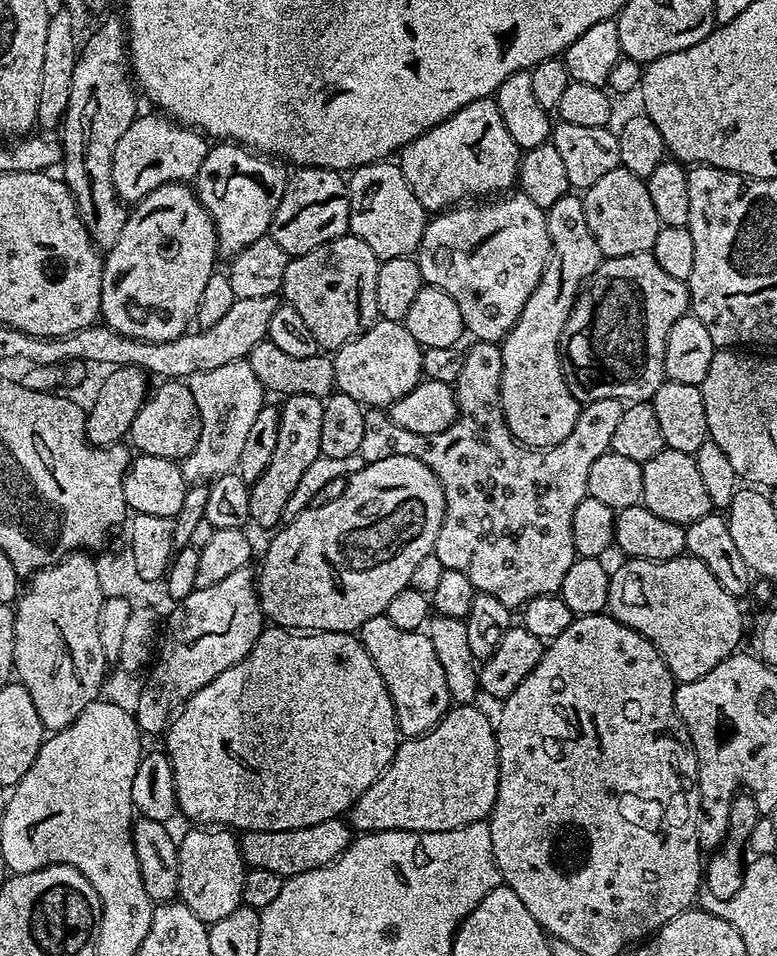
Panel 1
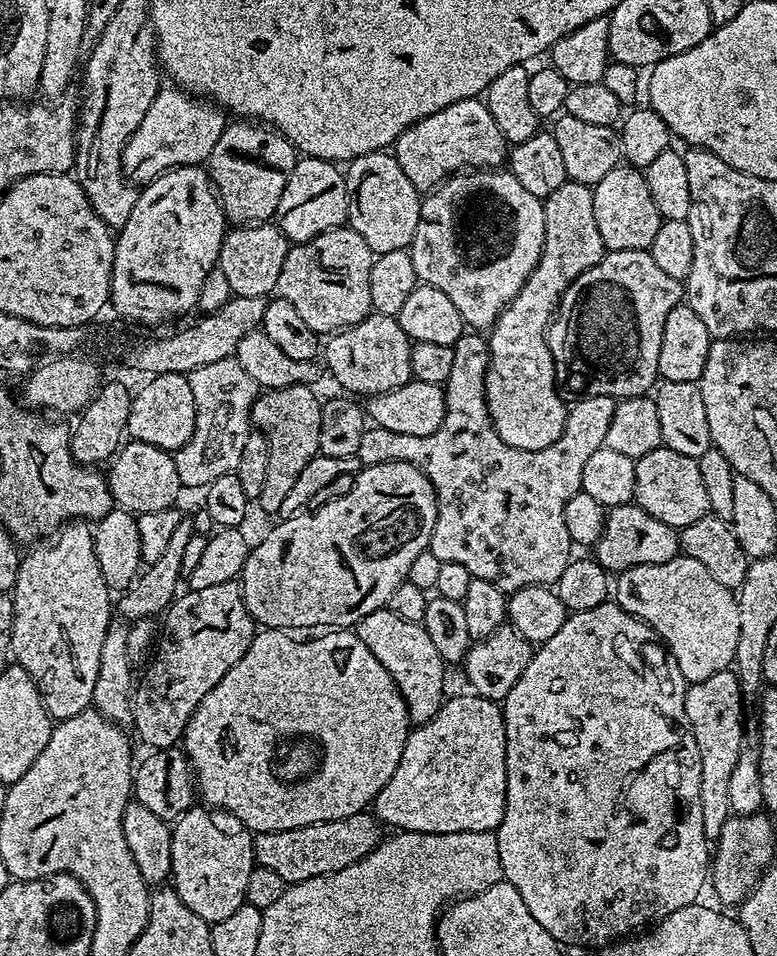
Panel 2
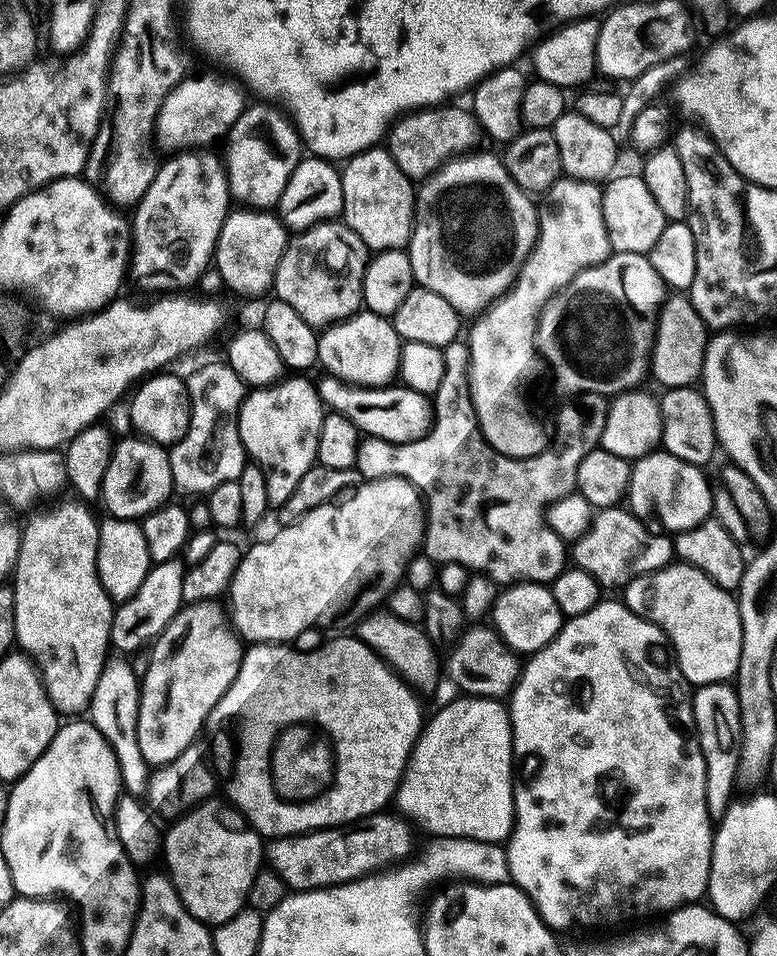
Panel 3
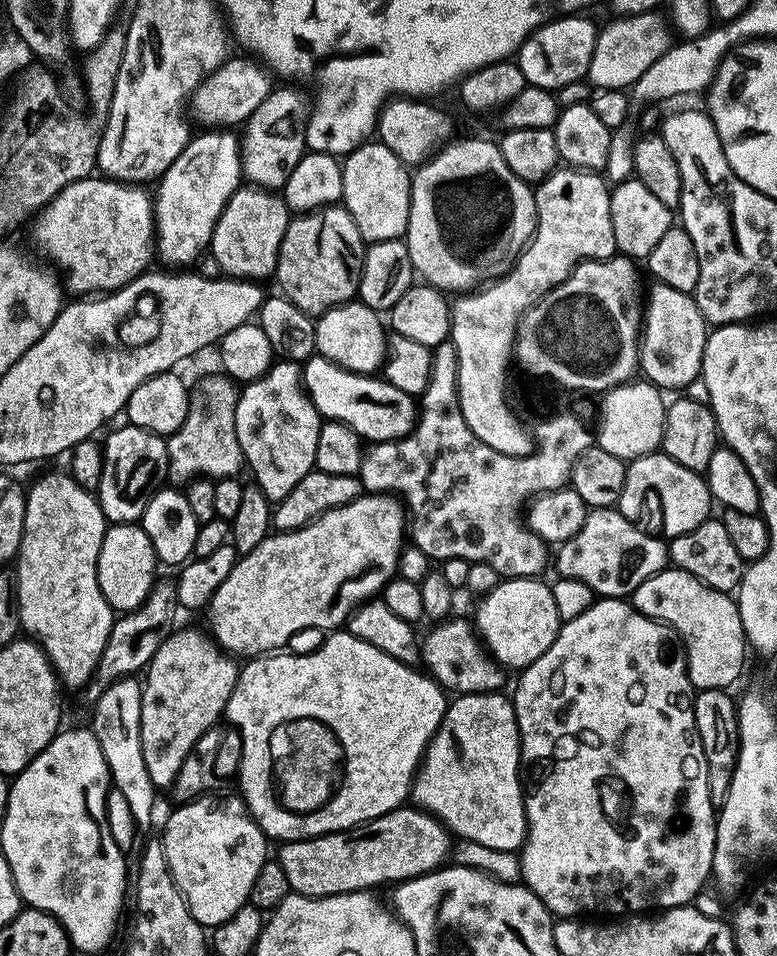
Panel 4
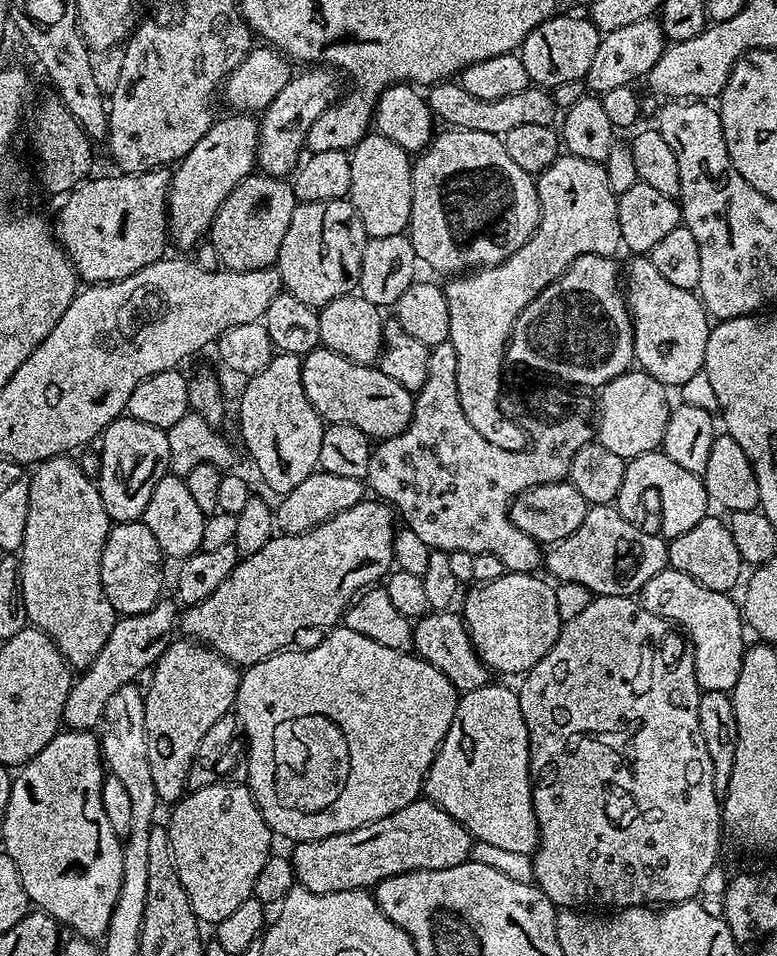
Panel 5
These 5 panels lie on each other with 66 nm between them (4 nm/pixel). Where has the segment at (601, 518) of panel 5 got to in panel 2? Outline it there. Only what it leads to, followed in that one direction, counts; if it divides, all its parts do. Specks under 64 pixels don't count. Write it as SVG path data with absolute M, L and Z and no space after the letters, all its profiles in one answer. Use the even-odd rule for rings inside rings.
M635 502L613 508L605 515L602 538L594 545L594 559L609 574L619 574L634 566L670 562L678 555L681 555L679 531L666 522L658 522L658 518L646 514Z

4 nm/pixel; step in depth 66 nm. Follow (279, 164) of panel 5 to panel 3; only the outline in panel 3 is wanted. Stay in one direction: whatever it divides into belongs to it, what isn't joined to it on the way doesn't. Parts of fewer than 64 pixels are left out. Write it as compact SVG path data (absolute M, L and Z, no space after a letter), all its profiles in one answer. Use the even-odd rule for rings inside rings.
M256 102L256 105L245 107L244 113L234 122L228 131L226 143L223 145L222 163L224 173L228 177L228 195L237 205L248 210L272 210L277 207L282 192L302 159L302 141L300 133L296 131L291 119L284 115L277 107L267 106L265 103Z

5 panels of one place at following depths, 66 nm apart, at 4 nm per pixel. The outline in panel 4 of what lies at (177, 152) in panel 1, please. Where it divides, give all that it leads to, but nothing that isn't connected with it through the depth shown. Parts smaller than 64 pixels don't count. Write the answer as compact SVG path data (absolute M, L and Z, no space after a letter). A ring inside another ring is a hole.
M225 59L191 93L192 112L198 123L205 124L202 125L205 129L228 130L233 127L231 124L243 125L248 116L254 114L254 110L258 110L258 106L262 106L262 102L268 97L269 75L257 63L232 59Z

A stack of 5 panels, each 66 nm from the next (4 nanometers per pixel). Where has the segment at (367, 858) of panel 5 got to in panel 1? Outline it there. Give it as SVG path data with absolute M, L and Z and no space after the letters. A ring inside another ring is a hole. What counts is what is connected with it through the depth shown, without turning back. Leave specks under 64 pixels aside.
M343 819L327 820L314 826L294 830L254 830L239 837L240 853L248 868L271 870L282 877L297 876L337 860L354 839L354 832Z

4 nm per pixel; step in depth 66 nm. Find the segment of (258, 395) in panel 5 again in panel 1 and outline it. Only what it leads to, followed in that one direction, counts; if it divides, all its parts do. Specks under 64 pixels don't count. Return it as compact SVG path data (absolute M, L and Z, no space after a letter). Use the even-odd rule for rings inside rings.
M298 394L289 396L279 405L280 425L278 426L278 446L274 446L274 458L270 466L250 485L249 521L260 528L275 529L282 521L282 510L290 499L290 494L298 487L298 482L309 467L317 460L322 442L322 410L324 400L319 396Z

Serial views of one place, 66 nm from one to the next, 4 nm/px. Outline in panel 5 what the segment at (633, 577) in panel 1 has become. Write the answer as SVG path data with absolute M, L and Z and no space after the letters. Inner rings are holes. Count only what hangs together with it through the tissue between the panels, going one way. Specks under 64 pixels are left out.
M667 566L654 574L650 582L643 584L638 593L638 602L642 607L650 610L650 614L667 620L686 637L690 645L690 658L694 662L696 681L704 692L731 693L742 670L746 651L746 624L737 601L735 604L732 598L727 592L706 590L688 574Z

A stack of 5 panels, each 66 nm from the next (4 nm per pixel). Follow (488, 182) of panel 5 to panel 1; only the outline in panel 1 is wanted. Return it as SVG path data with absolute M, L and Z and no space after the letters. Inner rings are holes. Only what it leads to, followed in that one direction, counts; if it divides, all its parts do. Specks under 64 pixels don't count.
M523 194L512 195L505 195L498 204L489 206L488 217L484 220L489 236L477 248L464 252L464 216L459 212L459 207L452 206L435 213L425 223L420 247L414 253L416 263L422 266L425 285L446 290L446 294L458 302L465 329L473 332L475 339L480 342L500 342L508 335L508 331L518 322L530 294L534 294L548 264L548 257L552 254L545 209L534 206L534 202Z

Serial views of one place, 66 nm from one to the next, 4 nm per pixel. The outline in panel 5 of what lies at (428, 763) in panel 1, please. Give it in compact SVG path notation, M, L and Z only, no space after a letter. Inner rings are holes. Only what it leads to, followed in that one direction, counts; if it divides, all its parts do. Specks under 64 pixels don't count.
M490 682L473 692L463 693L456 701L454 716L446 730L444 737L436 749L436 756L432 759L431 766L428 767L428 774L424 777L423 795L432 803L438 805L450 818L461 824L462 827L471 834L473 841L490 842L490 846L499 846L501 850L510 850L511 852L531 853L538 843L538 825L536 815L532 809L532 782L528 774L528 731L522 718L520 709L520 698L515 691L512 692L504 684Z

